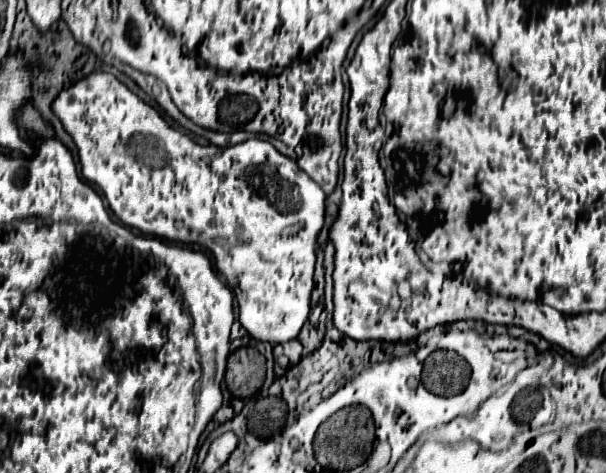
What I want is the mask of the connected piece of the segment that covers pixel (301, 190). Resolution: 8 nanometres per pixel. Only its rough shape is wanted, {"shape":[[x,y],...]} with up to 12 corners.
{"shape":[[116,76],[52,104],[144,234],[202,244],[260,342],[310,314],[324,192]]}

